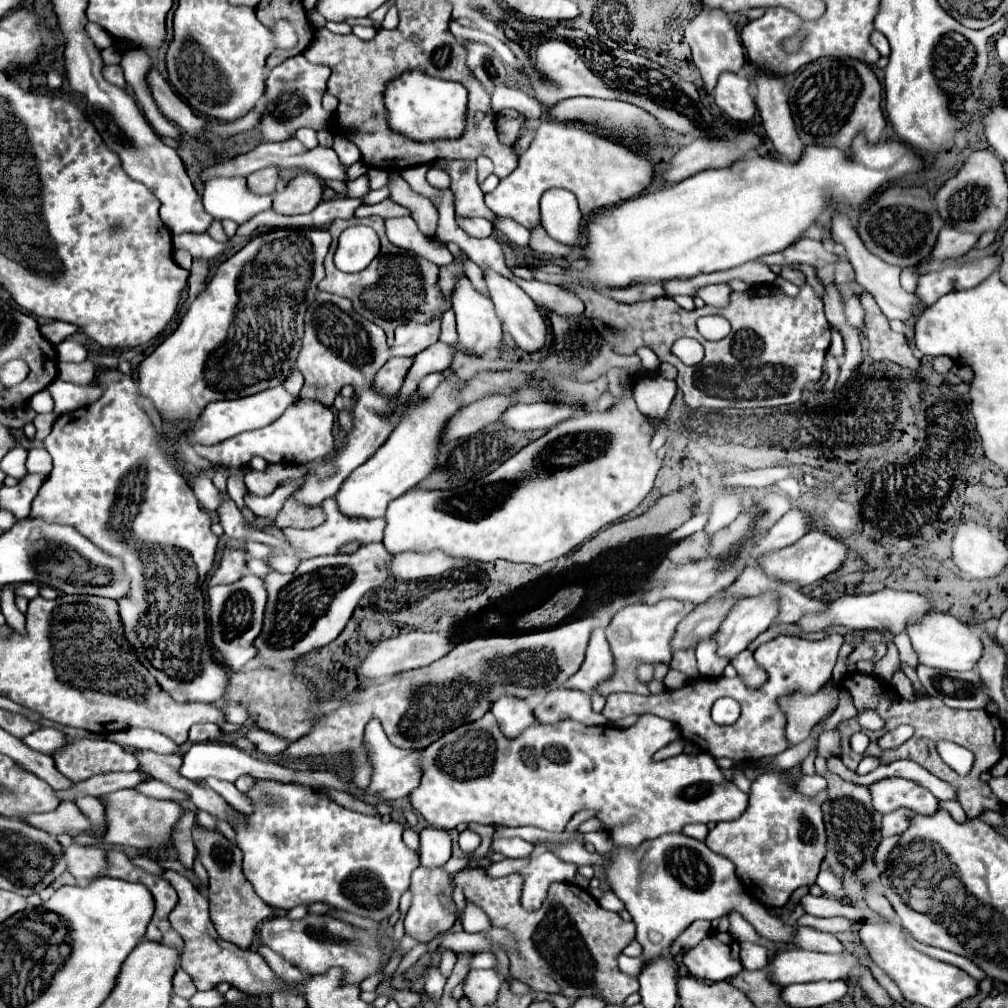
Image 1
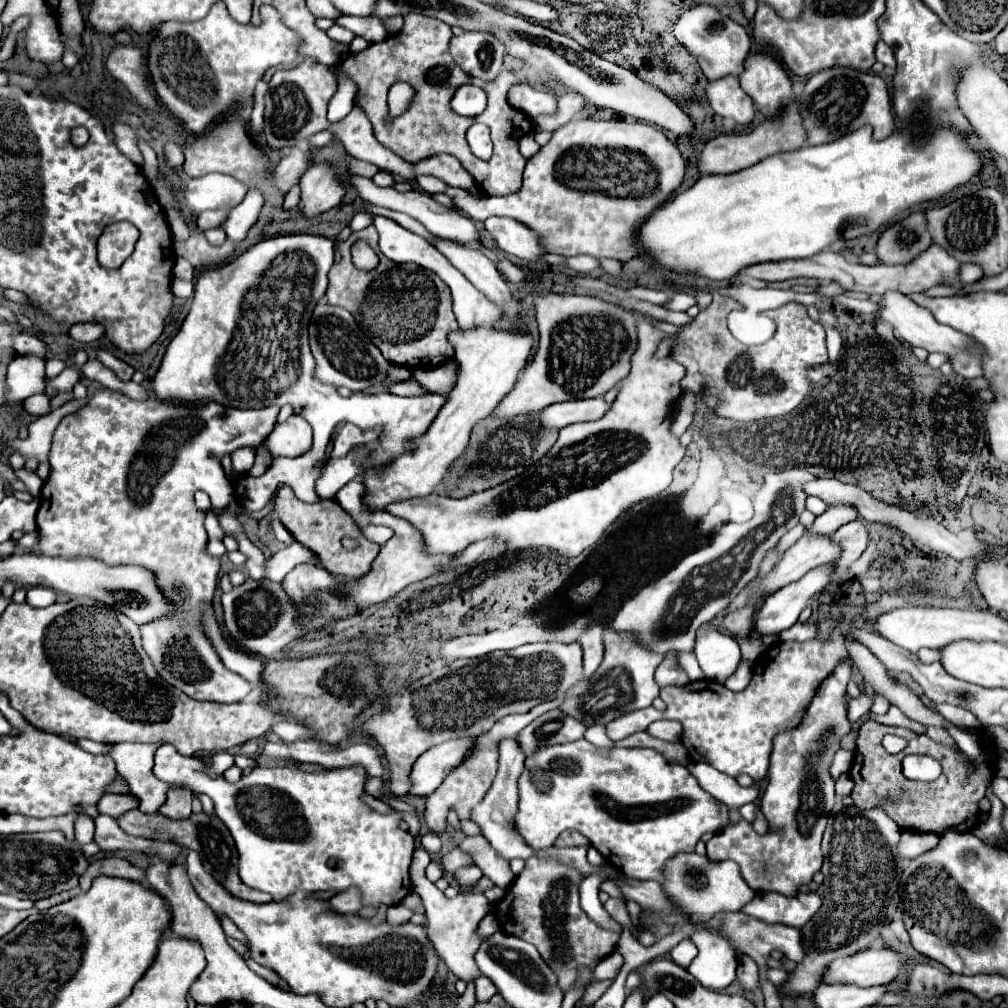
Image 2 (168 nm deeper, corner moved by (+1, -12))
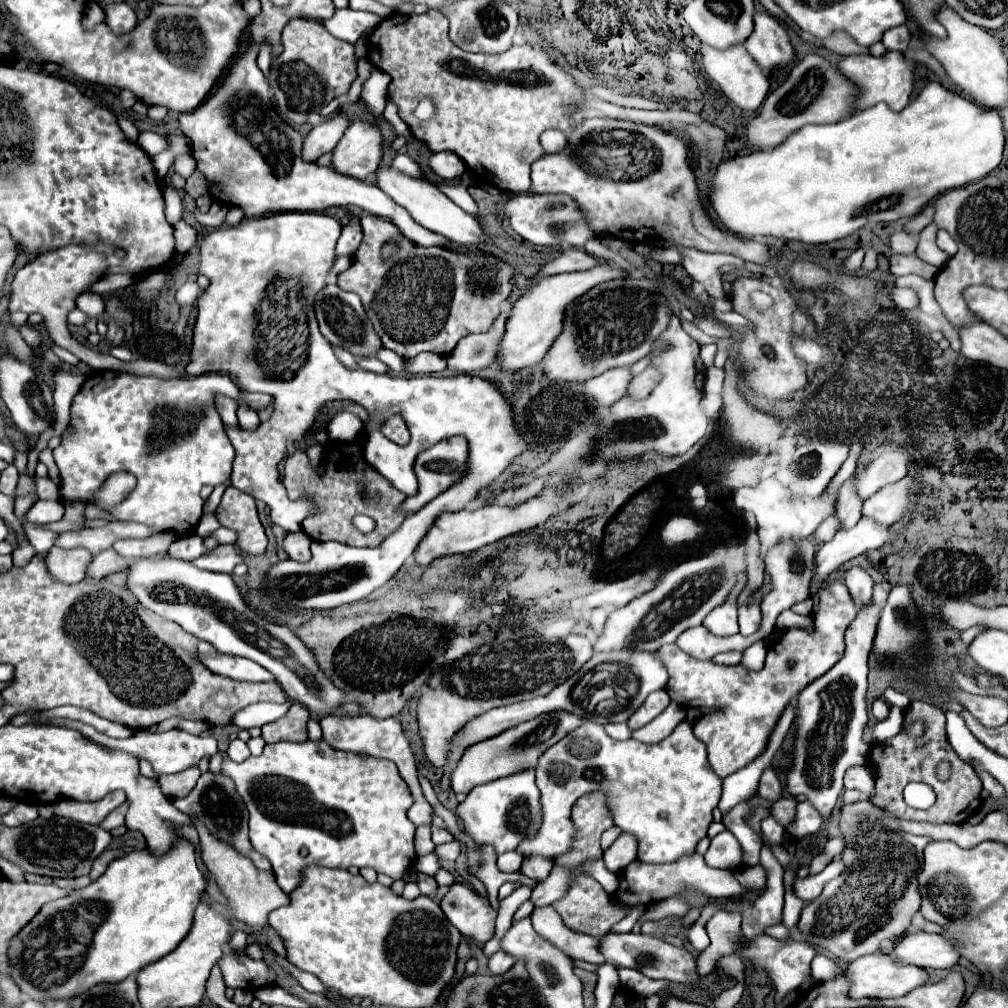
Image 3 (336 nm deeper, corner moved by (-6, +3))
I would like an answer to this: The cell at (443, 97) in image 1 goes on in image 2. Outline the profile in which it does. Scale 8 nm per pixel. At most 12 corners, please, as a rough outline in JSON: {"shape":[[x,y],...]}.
{"shape":[[476,85],[456,91],[450,105],[458,115],[476,117],[486,93]]}

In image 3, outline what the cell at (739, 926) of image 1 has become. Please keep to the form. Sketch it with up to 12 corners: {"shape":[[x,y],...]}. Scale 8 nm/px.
{"shape":[[815,956],[811,976],[819,982],[831,980],[843,970],[831,958]]}

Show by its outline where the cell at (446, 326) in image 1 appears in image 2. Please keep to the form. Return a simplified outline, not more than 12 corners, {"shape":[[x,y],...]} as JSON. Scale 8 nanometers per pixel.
{"shape":[[454,331],[460,379],[416,451],[364,477],[366,503],[426,497],[516,385],[526,331]]}

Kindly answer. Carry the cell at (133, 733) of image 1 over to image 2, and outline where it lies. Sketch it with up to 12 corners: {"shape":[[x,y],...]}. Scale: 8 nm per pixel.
{"shape":[[156,751],[154,775],[206,793],[240,879],[286,899],[398,905],[416,849],[366,771],[254,767],[238,783]]}

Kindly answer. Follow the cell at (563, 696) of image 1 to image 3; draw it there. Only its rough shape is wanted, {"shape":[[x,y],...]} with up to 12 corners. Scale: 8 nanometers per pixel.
{"shape":[[547,712],[473,744],[455,794],[535,768],[583,720]]}

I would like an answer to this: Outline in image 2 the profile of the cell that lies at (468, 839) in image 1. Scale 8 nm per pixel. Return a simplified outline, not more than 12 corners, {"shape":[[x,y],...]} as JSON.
{"shape":[[452,849],[440,859],[444,871],[456,871],[470,865],[472,857],[460,849]]}

